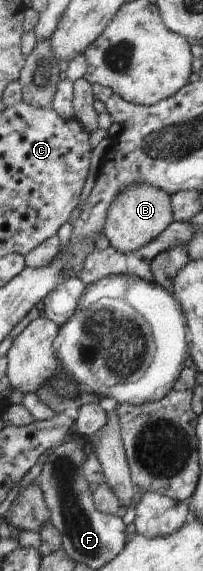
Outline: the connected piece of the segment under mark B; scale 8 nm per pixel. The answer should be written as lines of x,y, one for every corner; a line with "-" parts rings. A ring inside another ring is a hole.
137,183
124,189
108,209
103,232
112,247
123,254
141,249
152,242
173,220
171,196
148,183

